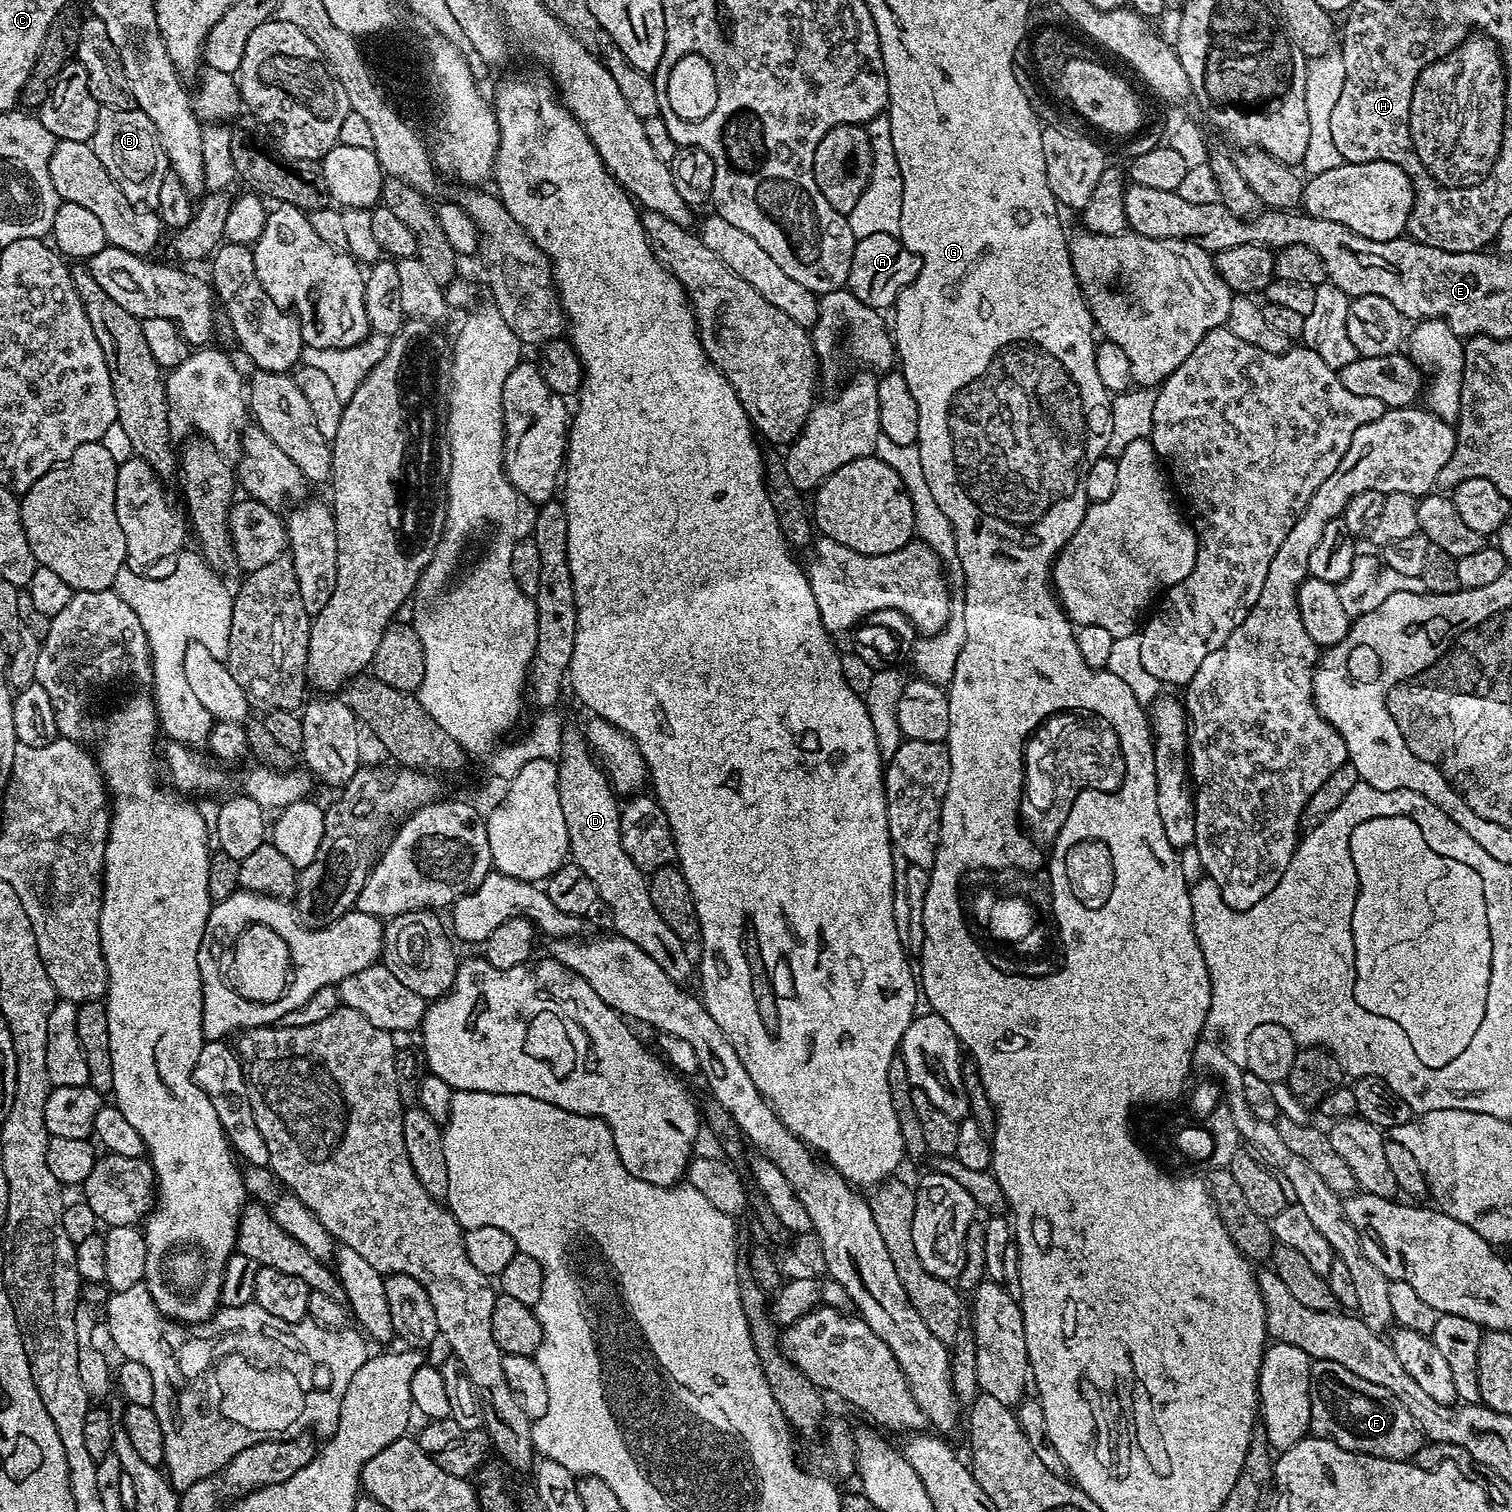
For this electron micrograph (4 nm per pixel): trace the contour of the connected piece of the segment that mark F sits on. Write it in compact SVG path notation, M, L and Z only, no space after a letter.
M1329 1360L1312 1361L1310 1432L1351 1452L1387 1460L1411 1461L1426 1442L1410 1410L1406 1410L1386 1386L1374 1386L1374 1382L1366 1382L1366 1378L1350 1374L1346 1366L1338 1366L1338 1362Z

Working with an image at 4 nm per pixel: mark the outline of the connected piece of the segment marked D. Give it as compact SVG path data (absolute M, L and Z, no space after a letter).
M570 726L565 727L561 734L561 748L558 757L558 798L562 802L562 815L566 818L566 834L568 835L568 850L570 853L571 863L576 864L582 870L586 870L586 878L590 878L590 882L594 882L596 887L596 894L601 905L605 904L608 907L608 912L612 915L612 924L615 935L624 936L630 942L634 942L634 946L638 946L638 950L642 950L646 954L650 954L650 958L654 958L654 962L658 962L658 966L662 966L662 970L666 970L666 974L670 974L670 978L675 984L683 985L684 979L688 975L693 975L694 960L688 957L685 941L678 938L678 934L674 934L674 930L670 930L670 926L666 926L666 922L662 922L662 914L658 914L658 910L654 910L654 902L650 902L650 890L648 889L648 876L638 866L634 866L634 862L630 862L630 854L626 854L626 850L622 850L622 838L620 837L620 809L621 805L618 803L617 797L614 795L613 787L610 785L609 777L606 775L604 769L594 759L591 749L584 738L583 731L575 730Z

